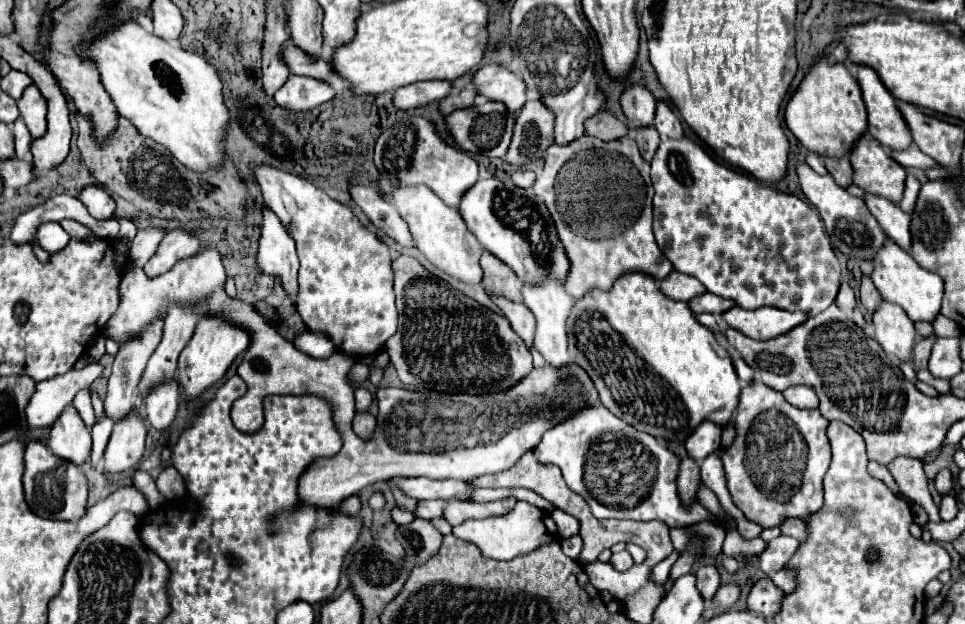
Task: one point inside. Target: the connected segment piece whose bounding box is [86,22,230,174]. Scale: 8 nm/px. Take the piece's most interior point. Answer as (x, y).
(173, 97)

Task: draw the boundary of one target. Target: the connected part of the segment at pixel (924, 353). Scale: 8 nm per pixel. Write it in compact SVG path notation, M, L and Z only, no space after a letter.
M920 338L916 342L916 346L914 346L914 370L922 370L928 366L928 356L930 356L930 348L932 348L934 340L936 338L928 338L928 340Z

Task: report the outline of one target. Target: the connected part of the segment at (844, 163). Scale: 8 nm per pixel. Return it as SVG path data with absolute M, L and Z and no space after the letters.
M824 158L824 166L830 172L830 176L836 180L836 184L840 184L842 188L848 188L852 184L852 176L854 176L854 168L850 164L848 158Z

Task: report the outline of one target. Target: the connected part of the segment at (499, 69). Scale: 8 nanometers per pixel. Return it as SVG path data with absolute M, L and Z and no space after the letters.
M482 66L476 70L472 84L478 96L484 96L486 100L498 100L510 112L520 110L526 102L524 82L504 66Z

